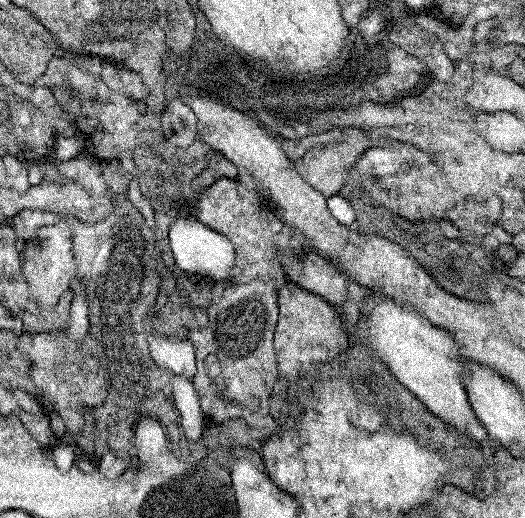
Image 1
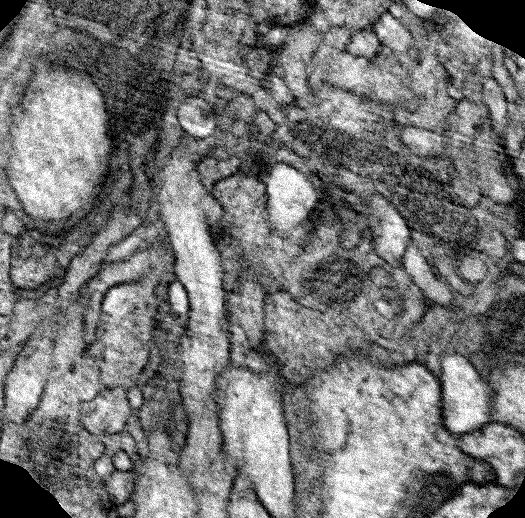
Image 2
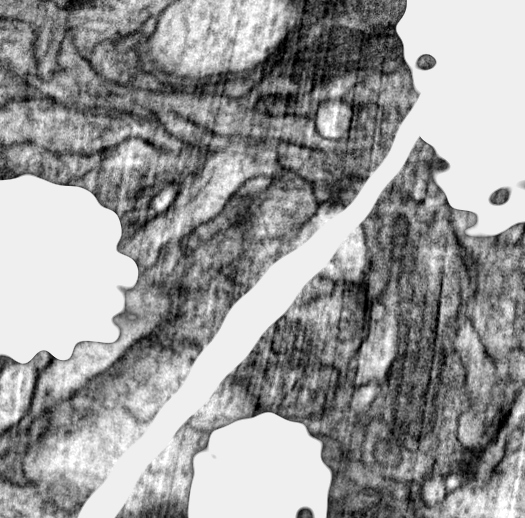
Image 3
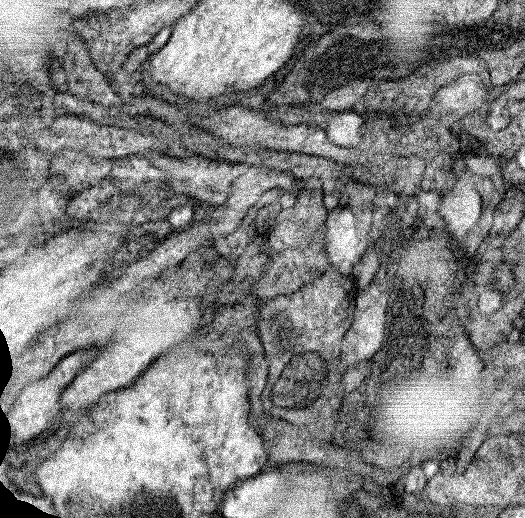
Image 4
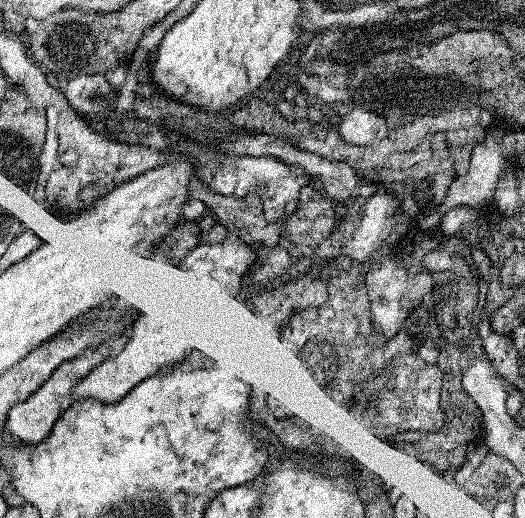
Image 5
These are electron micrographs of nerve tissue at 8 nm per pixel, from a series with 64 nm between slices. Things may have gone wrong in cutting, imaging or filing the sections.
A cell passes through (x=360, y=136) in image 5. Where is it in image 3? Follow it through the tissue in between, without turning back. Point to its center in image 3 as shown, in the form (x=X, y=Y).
(x=332, y=123)

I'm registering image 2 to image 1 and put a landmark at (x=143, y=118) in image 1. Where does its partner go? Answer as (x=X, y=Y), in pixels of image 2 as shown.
(x=211, y=82)

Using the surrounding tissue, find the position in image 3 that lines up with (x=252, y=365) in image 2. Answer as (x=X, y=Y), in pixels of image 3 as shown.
(x=150, y=294)

